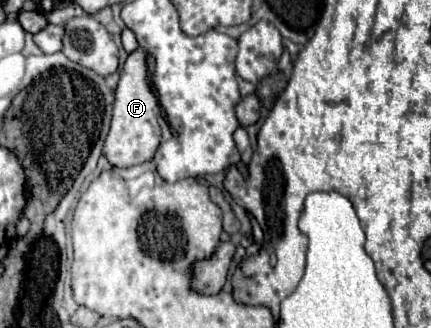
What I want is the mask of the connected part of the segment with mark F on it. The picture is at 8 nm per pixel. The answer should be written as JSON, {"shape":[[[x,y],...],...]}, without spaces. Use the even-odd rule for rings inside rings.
{"shape":[[[136,48],[128,54],[122,70],[120,82],[116,88],[116,102],[112,114],[112,126],[104,144],[104,156],[112,166],[130,168],[150,160],[160,144],[160,124],[158,117],[161,109],[158,100],[148,82],[148,68],[146,68],[146,52]]]}

